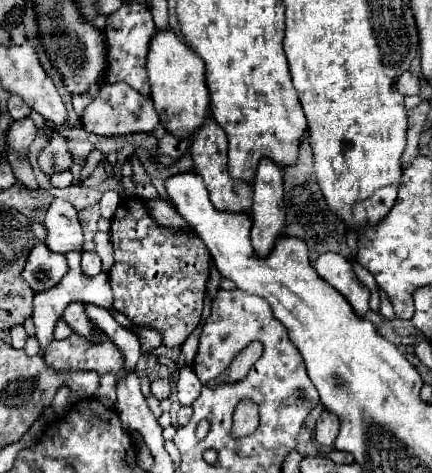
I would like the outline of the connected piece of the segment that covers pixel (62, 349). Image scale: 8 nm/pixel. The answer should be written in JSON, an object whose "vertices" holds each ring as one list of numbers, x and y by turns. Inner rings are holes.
{"vertices":[[72,333,68,339,52,341,46,349,44,361,54,369,70,371,96,371,100,375,120,373,124,367,124,357,120,349,104,335,98,333,100,343,92,345,78,333]]}

